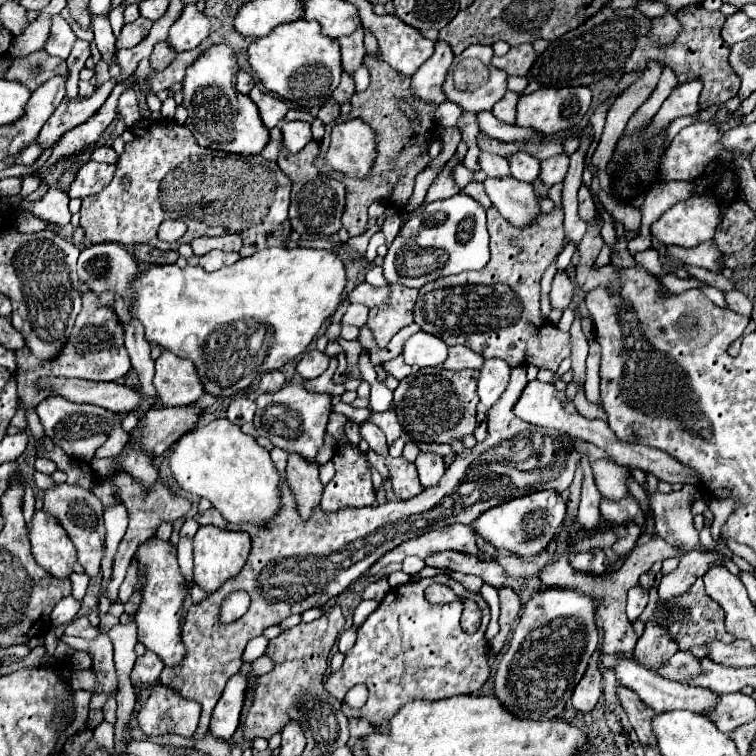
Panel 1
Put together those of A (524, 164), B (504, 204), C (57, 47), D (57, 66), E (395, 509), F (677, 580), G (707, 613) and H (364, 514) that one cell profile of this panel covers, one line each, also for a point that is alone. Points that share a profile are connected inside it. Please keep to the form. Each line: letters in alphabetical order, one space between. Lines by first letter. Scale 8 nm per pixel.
A
B
C
D
E H
F
G

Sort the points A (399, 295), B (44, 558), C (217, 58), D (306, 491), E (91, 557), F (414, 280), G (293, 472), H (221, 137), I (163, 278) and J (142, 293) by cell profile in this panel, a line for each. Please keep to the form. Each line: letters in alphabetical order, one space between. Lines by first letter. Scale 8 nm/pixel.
A
B
C H
D G
E
F
I J

